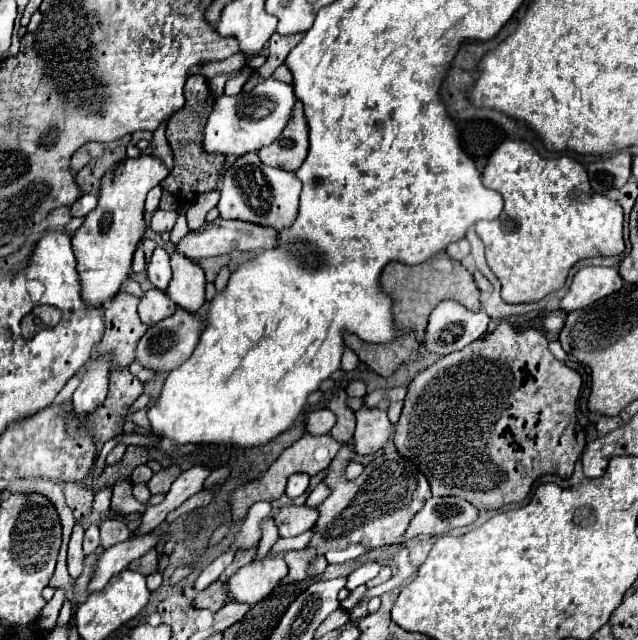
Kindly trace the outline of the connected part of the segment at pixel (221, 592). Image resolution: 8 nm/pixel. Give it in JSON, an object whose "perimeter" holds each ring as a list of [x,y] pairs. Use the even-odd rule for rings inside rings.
{"perimeter":[[[217,580],[217,582],[213,582],[209,588],[205,588],[203,592],[197,592],[195,608],[207,608],[207,610],[211,610],[211,612],[217,612],[217,610],[221,610],[227,602],[231,602],[231,596],[229,596],[229,592],[225,590],[223,582]]]}

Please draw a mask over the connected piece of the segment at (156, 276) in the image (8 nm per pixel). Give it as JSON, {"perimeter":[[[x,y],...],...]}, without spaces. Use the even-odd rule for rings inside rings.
{"perimeter":[[[157,248],[153,252],[151,262],[147,264],[147,274],[155,288],[159,288],[163,292],[167,290],[169,280],[171,280],[171,266],[169,266],[169,254],[163,248]]]}

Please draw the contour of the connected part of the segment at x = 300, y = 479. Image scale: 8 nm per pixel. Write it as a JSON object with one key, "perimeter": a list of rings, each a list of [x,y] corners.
{"perimeter":[[[297,472],[297,474],[291,474],[289,480],[287,480],[287,490],[285,494],[291,496],[291,498],[297,498],[301,496],[309,486],[309,476],[303,474],[303,472]]]}

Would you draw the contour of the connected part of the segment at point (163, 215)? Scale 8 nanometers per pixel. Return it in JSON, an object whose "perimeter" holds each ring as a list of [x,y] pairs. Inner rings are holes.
{"perimeter":[[[157,210],[151,218],[151,228],[155,232],[171,232],[173,226],[175,226],[175,220],[177,220],[179,212],[177,210]]]}

